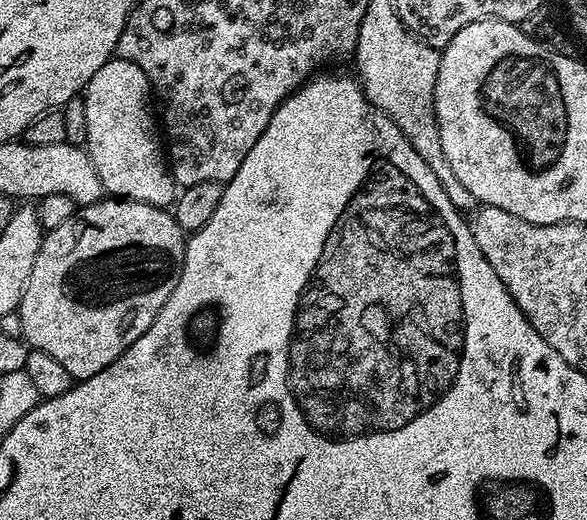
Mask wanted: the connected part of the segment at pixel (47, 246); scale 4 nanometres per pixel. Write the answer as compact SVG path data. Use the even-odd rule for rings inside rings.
M105 197L99 203L81 206L62 225L58 225L58 229L47 232L42 241L42 249L38 249L34 270L30 273L30 281L26 281L26 293L20 302L19 315L23 342L27 343L31 350L54 357L54 361L62 364L66 368L66 373L72 375L73 380L89 379L94 377L94 373L102 373L106 365L114 362L125 349L134 345L134 341L138 341L138 337L142 337L142 333L146 333L146 329L150 329L154 317L158 317L158 309L162 309L162 305L166 305L166 297L174 293L174 285L178 285L178 277L184 264L185 242L186 232L178 225L176 216L171 210L146 205L142 201L115 197Z

